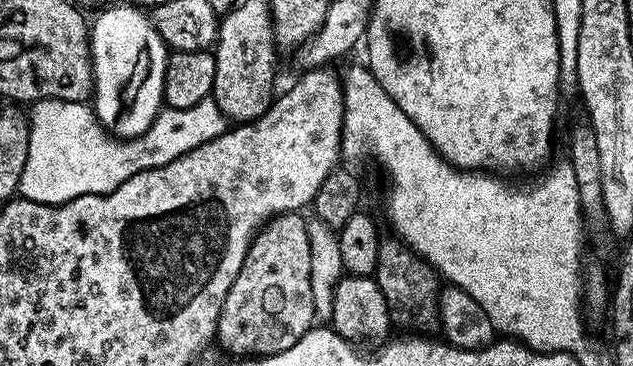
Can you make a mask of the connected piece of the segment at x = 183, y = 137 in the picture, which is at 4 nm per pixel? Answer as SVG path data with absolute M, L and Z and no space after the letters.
M209 96L190 108L168 106L161 109L146 132L137 138L121 140L100 125L91 105L43 98L30 106L28 159L19 193L51 206L59 206L61 202L69 202L83 194L109 194L130 180L130 176L155 166L165 166L170 160L214 140L229 126L229 119Z

